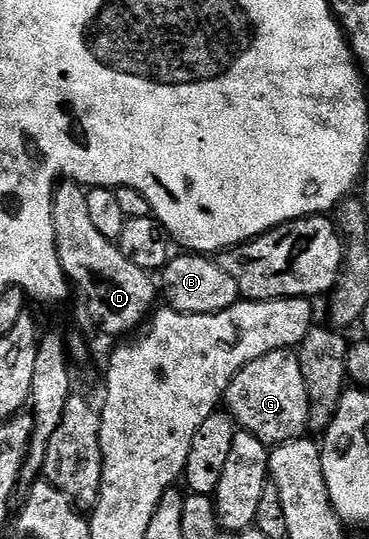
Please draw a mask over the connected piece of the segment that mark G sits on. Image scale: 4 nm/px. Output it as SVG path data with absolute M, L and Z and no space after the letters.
M291 349L274 351L245 365L227 386L225 411L242 430L256 435L268 448L304 438L308 434L309 395L305 393L298 354Z

